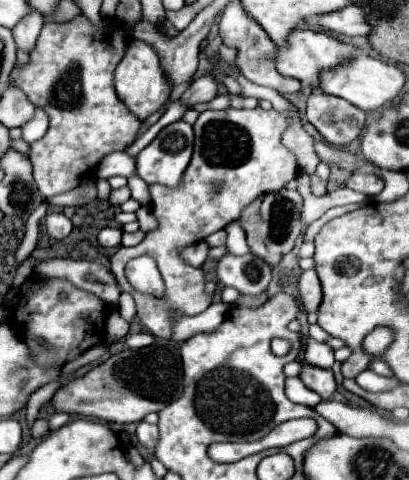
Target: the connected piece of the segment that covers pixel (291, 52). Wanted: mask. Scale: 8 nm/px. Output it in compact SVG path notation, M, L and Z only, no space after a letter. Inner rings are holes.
M296 28L296 30L292 30L292 34L288 34L284 46L276 46L276 70L284 76L298 78L302 82L308 82L312 88L316 88L318 72L322 68L338 66L338 64L346 62L348 58L352 58L356 52L358 50L354 46L344 44L344 42L340 42L328 34L312 32L308 28Z

